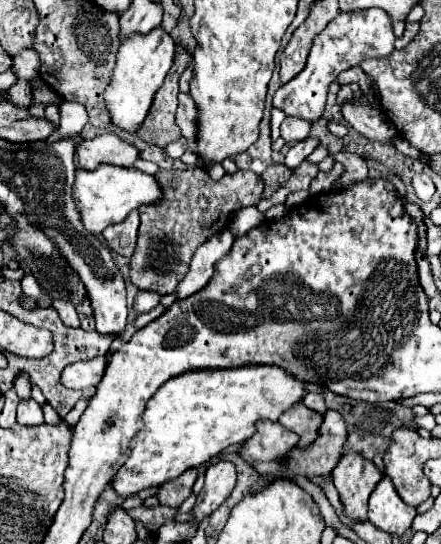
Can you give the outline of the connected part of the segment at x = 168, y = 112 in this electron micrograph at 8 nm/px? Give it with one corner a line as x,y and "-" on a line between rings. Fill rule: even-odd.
181,49
175,57
175,63
163,83
163,87
157,91
153,105
145,117
145,121
135,131
139,139
145,143
167,147
169,143
177,141
181,137
181,129
175,123
175,111
177,111
177,95
179,95
179,77
181,73
191,65
193,53
187,49

